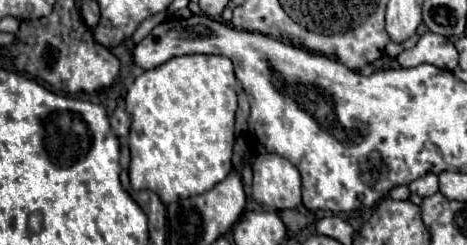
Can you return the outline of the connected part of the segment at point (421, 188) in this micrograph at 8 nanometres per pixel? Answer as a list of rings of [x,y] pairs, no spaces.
[[[426,174],[426,176],[410,182],[408,188],[410,188],[412,194],[418,194],[418,196],[422,196],[422,198],[432,196],[432,194],[438,192],[438,176],[436,176],[436,174]]]

